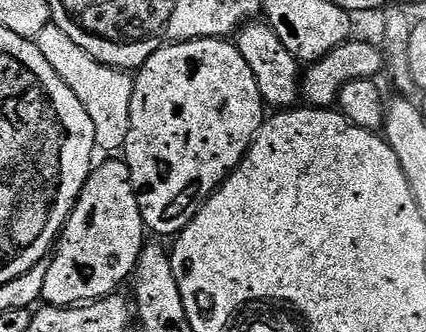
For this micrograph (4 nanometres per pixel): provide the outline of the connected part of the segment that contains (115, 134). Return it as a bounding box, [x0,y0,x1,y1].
[36,25,133,153]

